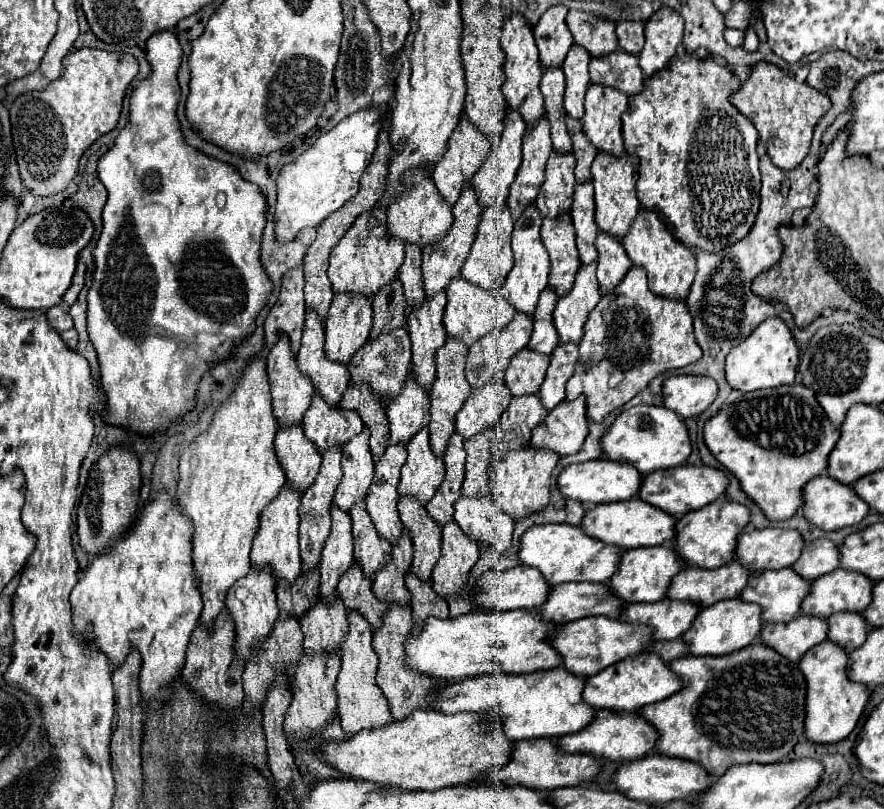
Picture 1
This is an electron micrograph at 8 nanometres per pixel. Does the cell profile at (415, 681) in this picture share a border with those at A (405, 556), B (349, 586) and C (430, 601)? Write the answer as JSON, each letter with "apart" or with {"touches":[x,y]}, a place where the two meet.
{"A":{"touches":[398,602]},"B":{"touches":[381,617]},"C":{"touches":[412,617]}}

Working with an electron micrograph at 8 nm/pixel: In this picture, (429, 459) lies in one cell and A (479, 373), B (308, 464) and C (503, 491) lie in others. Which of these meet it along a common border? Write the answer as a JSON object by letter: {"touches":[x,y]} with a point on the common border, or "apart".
{"A":"apart","B":"apart","C":"apart"}

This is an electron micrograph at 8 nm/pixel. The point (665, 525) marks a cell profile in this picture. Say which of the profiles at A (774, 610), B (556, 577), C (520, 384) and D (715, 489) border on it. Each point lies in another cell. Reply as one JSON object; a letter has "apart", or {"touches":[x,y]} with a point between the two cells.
{"A":"apart","B":{"touches":[598,539]},"C":"apart","D":{"touches":[656,507]}}

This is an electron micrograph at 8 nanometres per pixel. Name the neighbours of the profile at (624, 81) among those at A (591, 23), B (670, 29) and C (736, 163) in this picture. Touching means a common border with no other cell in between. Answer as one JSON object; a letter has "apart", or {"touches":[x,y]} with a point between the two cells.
{"A":{"touches":[605,54]},"B":{"touches":[641,67]},"C":{"touches":[639,91]}}

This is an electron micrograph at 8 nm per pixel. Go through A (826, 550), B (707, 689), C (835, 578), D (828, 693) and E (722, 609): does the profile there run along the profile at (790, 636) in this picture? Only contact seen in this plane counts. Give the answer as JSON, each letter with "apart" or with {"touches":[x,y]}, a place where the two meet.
{"A":"apart","B":{"touches":[777,652]},"C":{"touches":[813,615]},"D":{"touches":[811,647]},"E":{"touches":[760,631]}}

